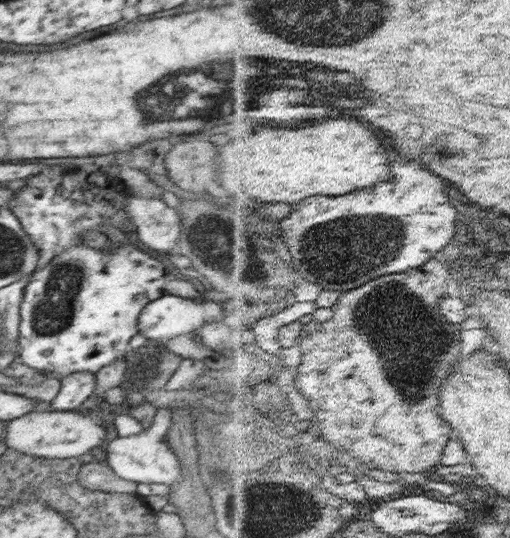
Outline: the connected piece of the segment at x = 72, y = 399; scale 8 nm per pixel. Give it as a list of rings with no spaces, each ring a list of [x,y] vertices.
[[[73,373],[60,378],[60,391],[50,403],[53,411],[67,411],[81,407],[94,394],[96,373]]]

